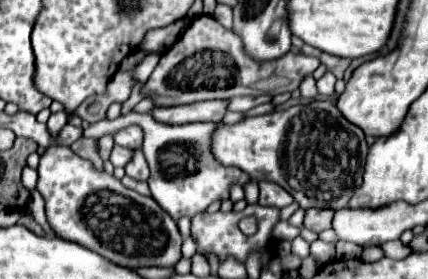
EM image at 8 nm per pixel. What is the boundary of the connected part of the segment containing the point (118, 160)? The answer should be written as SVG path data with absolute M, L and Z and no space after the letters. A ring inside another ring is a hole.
M114 146L110 160L112 160L114 166L122 166L122 168L124 168L126 162L130 162L132 156L134 156L134 150L126 150L126 148L122 148L122 146Z

